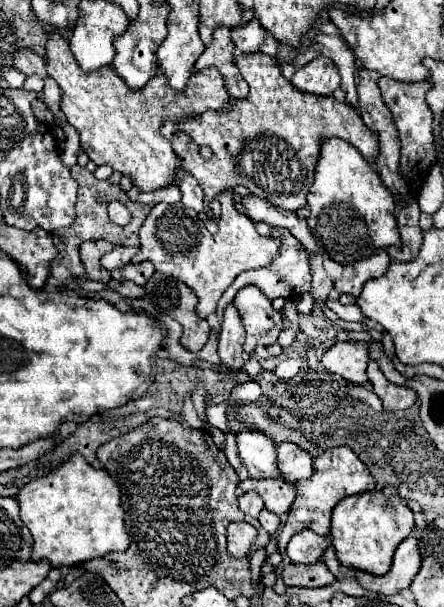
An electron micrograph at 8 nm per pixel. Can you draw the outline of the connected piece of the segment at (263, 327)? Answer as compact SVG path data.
M244 286L234 296L234 306L242 316L246 330L244 352L252 352L254 346L270 346L282 332L282 318L272 308L270 300L256 286Z

